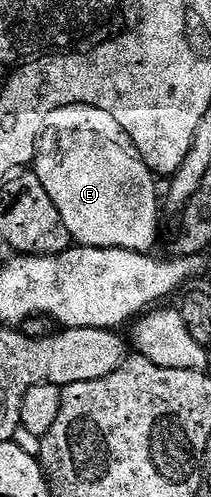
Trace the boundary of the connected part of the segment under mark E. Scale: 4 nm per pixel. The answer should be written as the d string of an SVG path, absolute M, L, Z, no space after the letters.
M72 102L67 108L53 108L42 119L32 169L56 204L66 235L75 245L145 253L153 249L150 247L158 240L159 181L134 149L134 143L126 138L119 123L113 120L112 114L84 102Z

